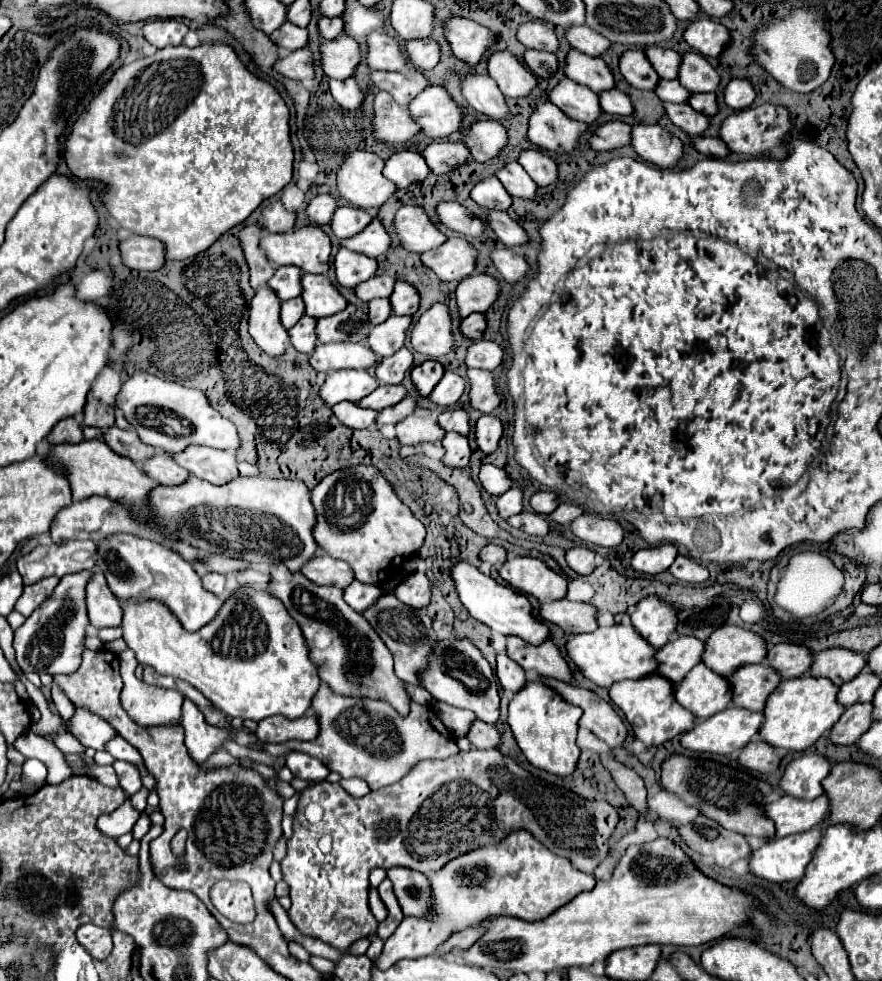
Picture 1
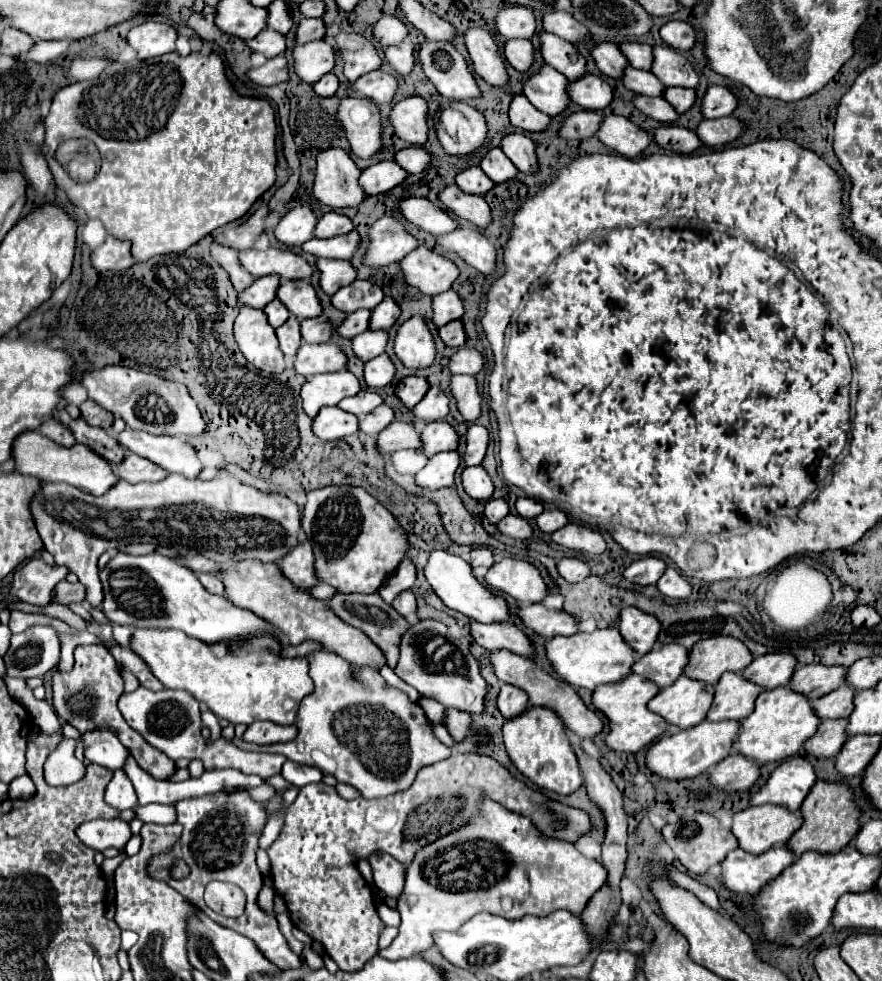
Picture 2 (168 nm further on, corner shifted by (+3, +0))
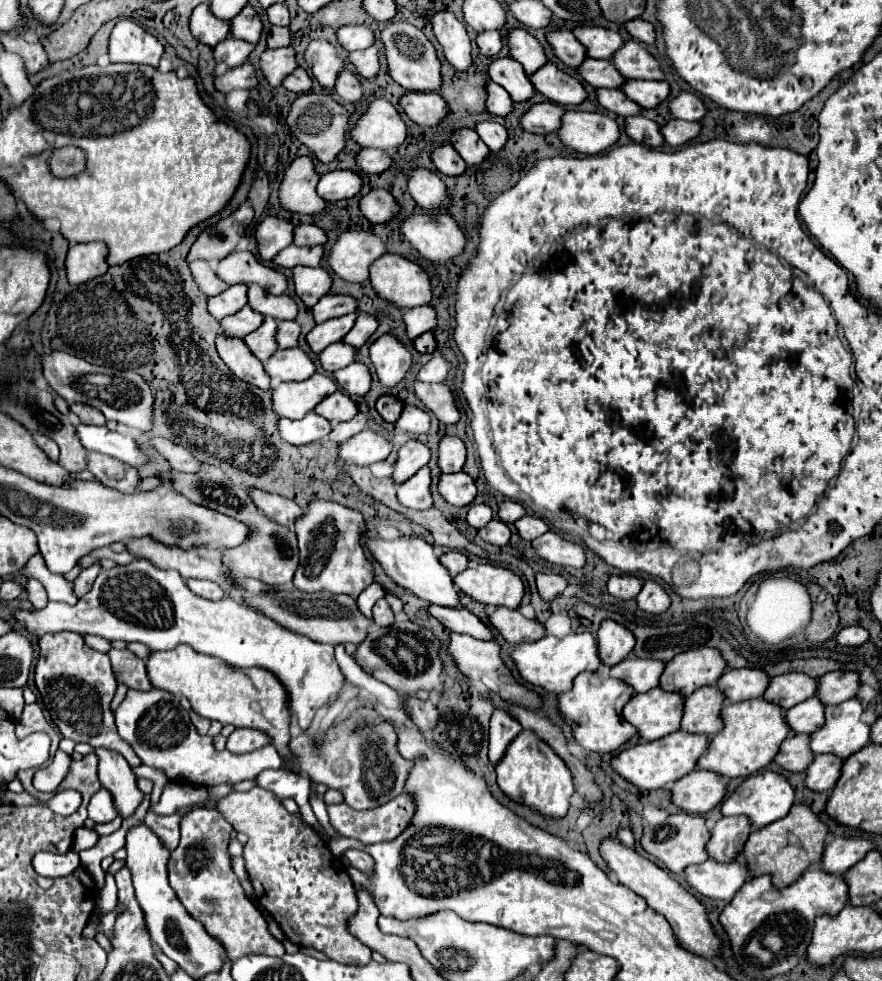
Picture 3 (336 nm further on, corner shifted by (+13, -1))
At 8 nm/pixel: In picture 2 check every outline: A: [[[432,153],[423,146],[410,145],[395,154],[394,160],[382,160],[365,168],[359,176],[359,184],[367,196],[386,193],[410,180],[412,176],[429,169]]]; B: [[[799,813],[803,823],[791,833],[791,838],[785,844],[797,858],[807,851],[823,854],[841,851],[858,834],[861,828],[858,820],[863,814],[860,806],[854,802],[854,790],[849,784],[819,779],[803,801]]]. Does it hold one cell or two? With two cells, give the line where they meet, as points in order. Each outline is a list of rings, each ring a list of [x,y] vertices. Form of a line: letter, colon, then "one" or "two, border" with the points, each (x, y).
A: two, border (394, 159), (402, 168), (411, 176)
B: one

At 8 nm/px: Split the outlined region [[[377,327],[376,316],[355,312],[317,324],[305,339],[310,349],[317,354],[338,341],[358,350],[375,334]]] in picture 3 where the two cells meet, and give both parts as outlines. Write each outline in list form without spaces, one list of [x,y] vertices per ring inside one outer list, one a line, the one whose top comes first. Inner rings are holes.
[[[358,312],[328,319],[324,323],[317,324],[308,335],[306,335],[306,343],[314,353],[320,354],[326,347],[332,343],[338,343],[344,338],[354,326]]]
[[[359,312],[353,328],[341,339],[341,342],[345,345],[351,345],[352,348],[358,350],[368,341],[372,334],[375,334],[377,327],[378,320],[376,316]]]

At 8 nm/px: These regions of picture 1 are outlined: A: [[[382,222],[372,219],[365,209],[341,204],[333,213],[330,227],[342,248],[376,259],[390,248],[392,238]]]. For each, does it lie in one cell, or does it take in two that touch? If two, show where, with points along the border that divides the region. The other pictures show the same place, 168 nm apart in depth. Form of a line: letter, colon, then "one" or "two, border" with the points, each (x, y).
A: two, border (372, 219), (357, 233), (344, 237), (341, 240)

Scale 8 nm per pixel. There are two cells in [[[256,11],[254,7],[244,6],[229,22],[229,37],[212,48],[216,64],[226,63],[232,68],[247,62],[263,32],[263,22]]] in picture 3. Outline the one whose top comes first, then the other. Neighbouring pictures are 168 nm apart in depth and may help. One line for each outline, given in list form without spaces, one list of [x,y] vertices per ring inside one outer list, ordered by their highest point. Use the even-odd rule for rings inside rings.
[[[244,6],[240,13],[237,13],[229,22],[229,36],[234,37],[234,39],[247,41],[248,43],[258,43],[261,37],[260,34],[263,32],[263,22],[256,11],[254,7]]]
[[[229,36],[220,41],[220,44],[216,44],[212,51],[216,64],[226,63],[228,68],[232,68],[247,62],[253,49],[255,44]]]

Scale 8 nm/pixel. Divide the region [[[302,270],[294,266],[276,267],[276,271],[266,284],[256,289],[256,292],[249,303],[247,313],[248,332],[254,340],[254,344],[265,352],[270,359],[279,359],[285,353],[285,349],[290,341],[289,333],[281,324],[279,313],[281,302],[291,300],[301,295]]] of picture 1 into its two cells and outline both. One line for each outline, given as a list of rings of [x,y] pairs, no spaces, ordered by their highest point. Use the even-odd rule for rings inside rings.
[[[294,266],[276,267],[276,271],[267,281],[266,287],[277,295],[278,301],[285,302],[301,295],[302,270]]]
[[[266,284],[256,289],[247,313],[248,332],[254,344],[270,359],[279,359],[290,341],[289,333],[281,324],[281,301]]]

